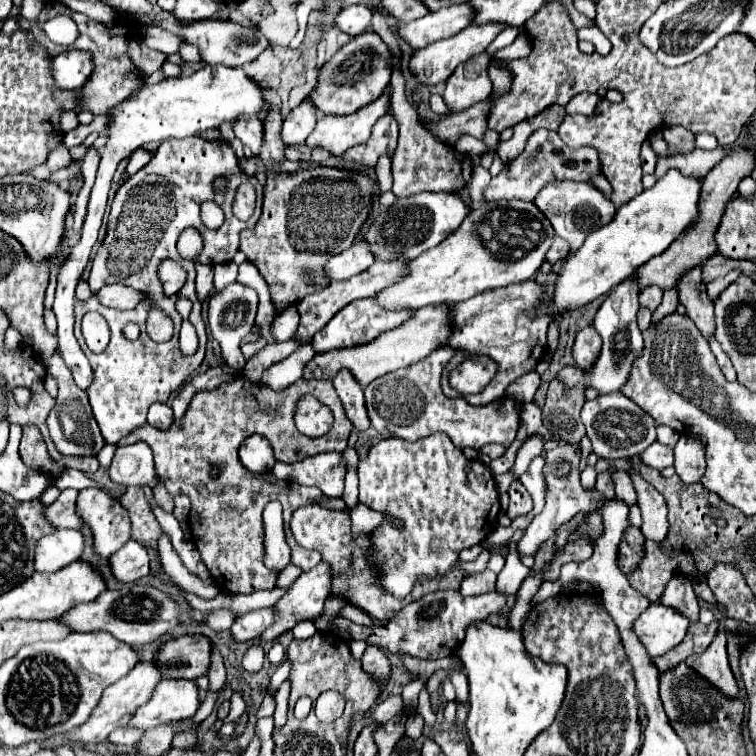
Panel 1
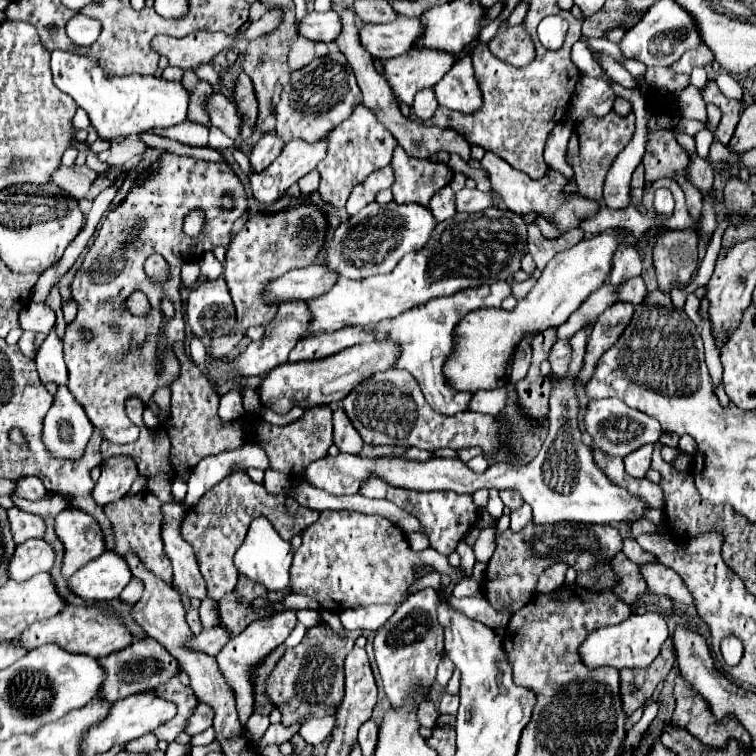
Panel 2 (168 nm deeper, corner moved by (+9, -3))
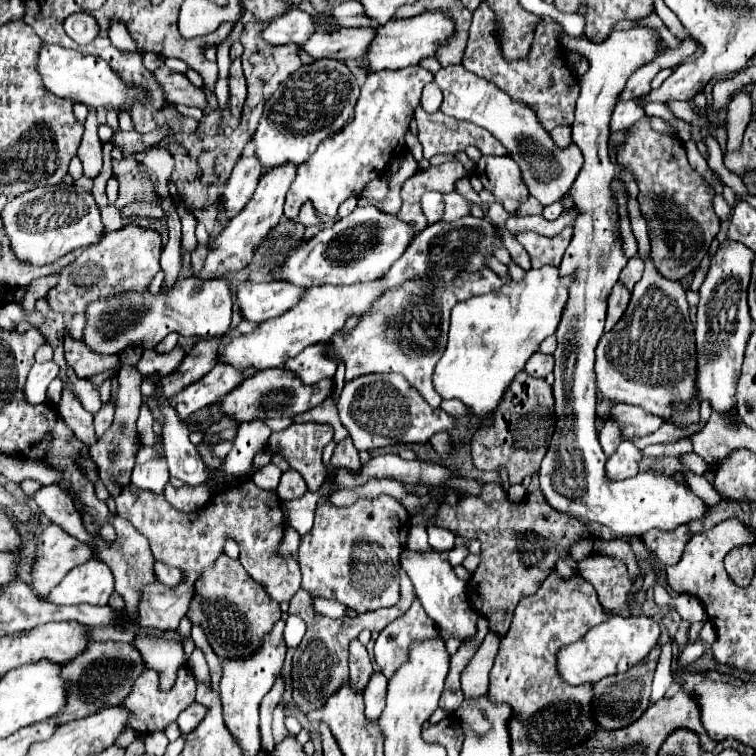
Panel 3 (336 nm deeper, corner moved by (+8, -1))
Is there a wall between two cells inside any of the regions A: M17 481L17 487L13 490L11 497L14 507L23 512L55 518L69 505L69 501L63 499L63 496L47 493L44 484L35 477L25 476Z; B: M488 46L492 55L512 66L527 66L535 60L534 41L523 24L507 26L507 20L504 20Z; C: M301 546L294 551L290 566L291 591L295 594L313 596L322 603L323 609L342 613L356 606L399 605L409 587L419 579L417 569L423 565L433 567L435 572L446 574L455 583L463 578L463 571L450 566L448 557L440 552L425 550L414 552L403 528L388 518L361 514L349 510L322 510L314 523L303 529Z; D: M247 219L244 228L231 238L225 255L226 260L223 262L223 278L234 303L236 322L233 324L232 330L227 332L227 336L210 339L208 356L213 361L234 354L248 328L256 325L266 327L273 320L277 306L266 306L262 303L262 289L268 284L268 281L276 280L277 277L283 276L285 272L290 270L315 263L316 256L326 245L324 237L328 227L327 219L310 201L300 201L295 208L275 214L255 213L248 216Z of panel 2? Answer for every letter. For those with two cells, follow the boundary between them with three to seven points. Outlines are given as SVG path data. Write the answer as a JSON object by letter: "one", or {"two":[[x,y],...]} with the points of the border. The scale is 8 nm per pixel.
{"A":{"two":[[12,494],[29,500],[37,500],[47,494]]},"B":"one","C":"one","D":"one"}

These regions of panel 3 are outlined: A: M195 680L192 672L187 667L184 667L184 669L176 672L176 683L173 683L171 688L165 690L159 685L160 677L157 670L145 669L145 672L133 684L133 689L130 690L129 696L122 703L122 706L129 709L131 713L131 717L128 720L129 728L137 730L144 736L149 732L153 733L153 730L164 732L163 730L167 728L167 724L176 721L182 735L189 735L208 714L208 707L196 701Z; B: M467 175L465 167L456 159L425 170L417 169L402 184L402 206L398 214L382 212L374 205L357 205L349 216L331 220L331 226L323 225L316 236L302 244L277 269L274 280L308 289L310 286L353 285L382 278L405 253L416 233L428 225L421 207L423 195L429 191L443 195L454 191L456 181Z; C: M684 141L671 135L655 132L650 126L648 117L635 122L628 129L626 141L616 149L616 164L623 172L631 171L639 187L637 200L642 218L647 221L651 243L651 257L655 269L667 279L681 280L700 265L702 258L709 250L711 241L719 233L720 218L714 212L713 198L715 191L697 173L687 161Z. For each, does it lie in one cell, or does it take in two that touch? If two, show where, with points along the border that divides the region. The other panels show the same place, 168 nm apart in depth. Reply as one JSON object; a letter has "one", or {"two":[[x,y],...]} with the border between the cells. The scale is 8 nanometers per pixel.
{"A":{"two":[[195,701],[176,718],[176,721]]},"B":{"two":[[396,216],[411,224],[416,232]]},"C":"one"}

